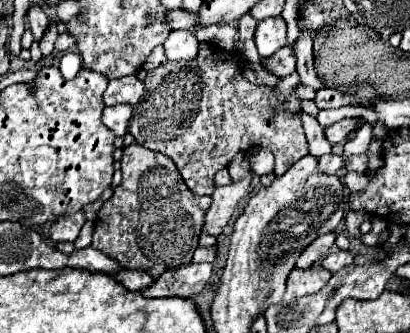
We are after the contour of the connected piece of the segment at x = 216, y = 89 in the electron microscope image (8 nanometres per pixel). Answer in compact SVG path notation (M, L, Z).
M201 42L197 58L189 62L167 62L165 66L155 68L145 78L145 94L141 102L133 106L133 118L129 120L127 132L135 138L137 144L169 156L185 184L193 194L213 194L213 176L233 160L235 154L247 152L253 146L271 148L275 156L275 176L285 174L297 160L307 154L307 140L303 134L303 122L297 118L301 112L301 98L295 94L295 88L301 84L299 74L279 78L275 88L255 86L245 80L243 70L247 70L245 58L241 54L219 52L217 46Z

